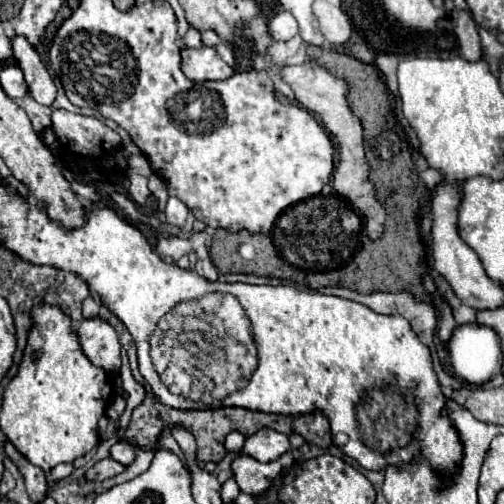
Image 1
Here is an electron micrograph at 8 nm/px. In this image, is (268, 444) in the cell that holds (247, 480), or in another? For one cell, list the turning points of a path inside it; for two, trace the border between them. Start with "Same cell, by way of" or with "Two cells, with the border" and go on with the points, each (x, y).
Two cells, with the border (241, 452), (250, 455), (256, 461), (269, 463), (270, 461), (277, 461), (284, 453), (291, 450)

